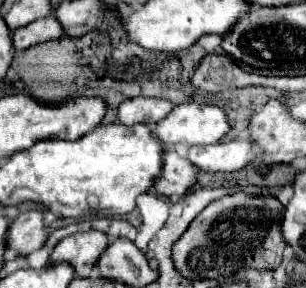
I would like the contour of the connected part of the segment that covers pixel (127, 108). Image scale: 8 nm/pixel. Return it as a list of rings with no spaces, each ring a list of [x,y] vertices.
[[[130,98],[130,100],[124,100],[120,104],[118,118],[120,118],[120,124],[124,124],[124,126],[134,126],[134,124],[140,124],[140,122],[156,124],[164,116],[168,116],[172,108],[174,108],[174,104],[168,102],[168,100]]]

